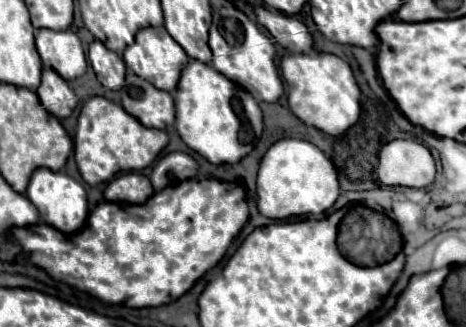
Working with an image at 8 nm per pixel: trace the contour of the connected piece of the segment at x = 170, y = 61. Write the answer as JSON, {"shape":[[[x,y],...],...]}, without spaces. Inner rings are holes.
{"shape":[[[147,27],[135,35],[135,43],[143,47],[147,57],[151,59],[151,67],[137,71],[131,67],[135,75],[151,81],[157,89],[173,91],[177,87],[181,69],[187,65],[189,57],[181,49],[181,45],[165,31],[165,27]]]}

